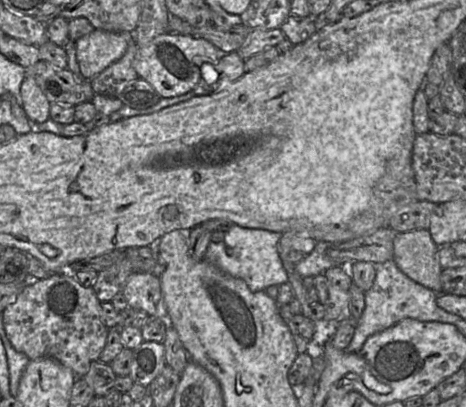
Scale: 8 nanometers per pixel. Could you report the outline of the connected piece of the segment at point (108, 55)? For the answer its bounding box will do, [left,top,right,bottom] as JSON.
[74,29,130,79]

